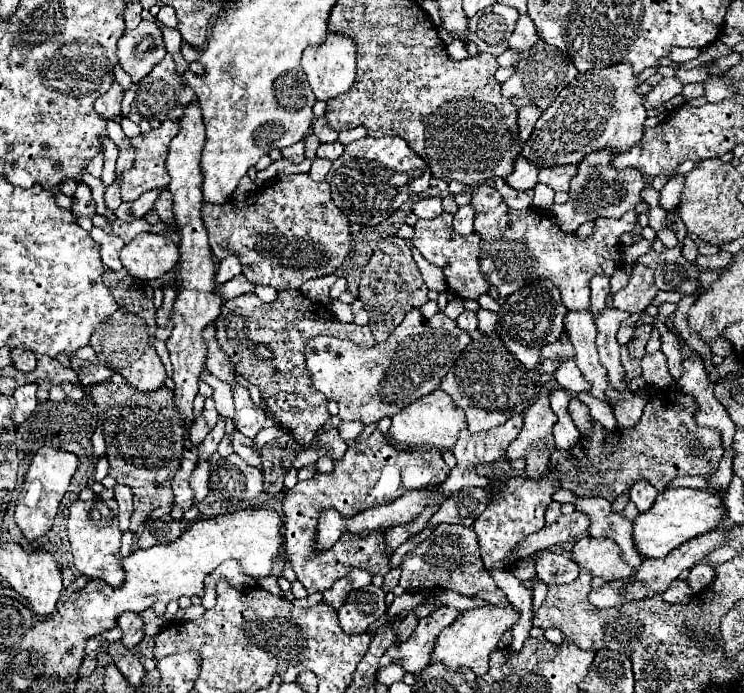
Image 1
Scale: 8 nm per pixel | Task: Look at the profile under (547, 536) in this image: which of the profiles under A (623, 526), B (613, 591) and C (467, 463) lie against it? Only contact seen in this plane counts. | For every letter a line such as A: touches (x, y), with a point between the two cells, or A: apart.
A: touches (585, 516)
B: apart
C: apart

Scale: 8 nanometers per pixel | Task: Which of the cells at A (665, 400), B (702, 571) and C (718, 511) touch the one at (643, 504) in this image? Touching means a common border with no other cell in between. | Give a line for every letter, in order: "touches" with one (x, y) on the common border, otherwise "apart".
A: touches (646, 481)
B: apart
C: touches (652, 504)

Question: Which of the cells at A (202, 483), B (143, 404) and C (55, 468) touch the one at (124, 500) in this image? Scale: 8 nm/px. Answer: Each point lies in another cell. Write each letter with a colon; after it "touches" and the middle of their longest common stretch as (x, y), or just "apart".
A: apart
B: touches (132, 499)
C: apart

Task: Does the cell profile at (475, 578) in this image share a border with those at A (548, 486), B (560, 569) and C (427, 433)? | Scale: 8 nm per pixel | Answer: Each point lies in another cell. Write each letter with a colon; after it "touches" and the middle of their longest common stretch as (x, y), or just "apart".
A: touches (479, 548)
B: apart
C: apart

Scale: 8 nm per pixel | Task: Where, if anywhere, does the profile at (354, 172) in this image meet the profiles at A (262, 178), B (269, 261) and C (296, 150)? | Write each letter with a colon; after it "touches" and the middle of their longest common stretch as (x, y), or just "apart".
A: apart
B: touches (334, 202)
C: apart

